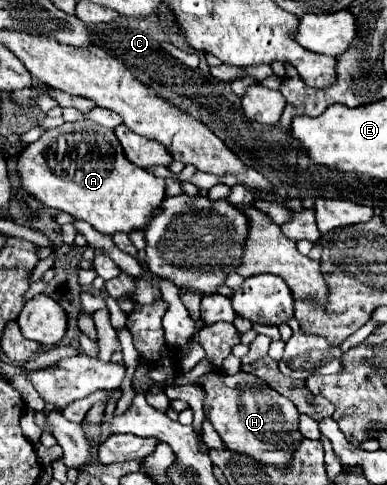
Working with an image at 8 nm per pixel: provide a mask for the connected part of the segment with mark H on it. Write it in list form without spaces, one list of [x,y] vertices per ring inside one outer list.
[[[208,372],[198,382],[204,384],[206,390],[204,412],[228,450],[246,454],[252,460],[274,468],[290,466],[290,456],[294,456],[294,448],[298,444],[296,440],[302,440],[304,436],[298,432],[300,412],[288,398],[280,396],[260,378],[246,372],[238,372],[234,376]]]

